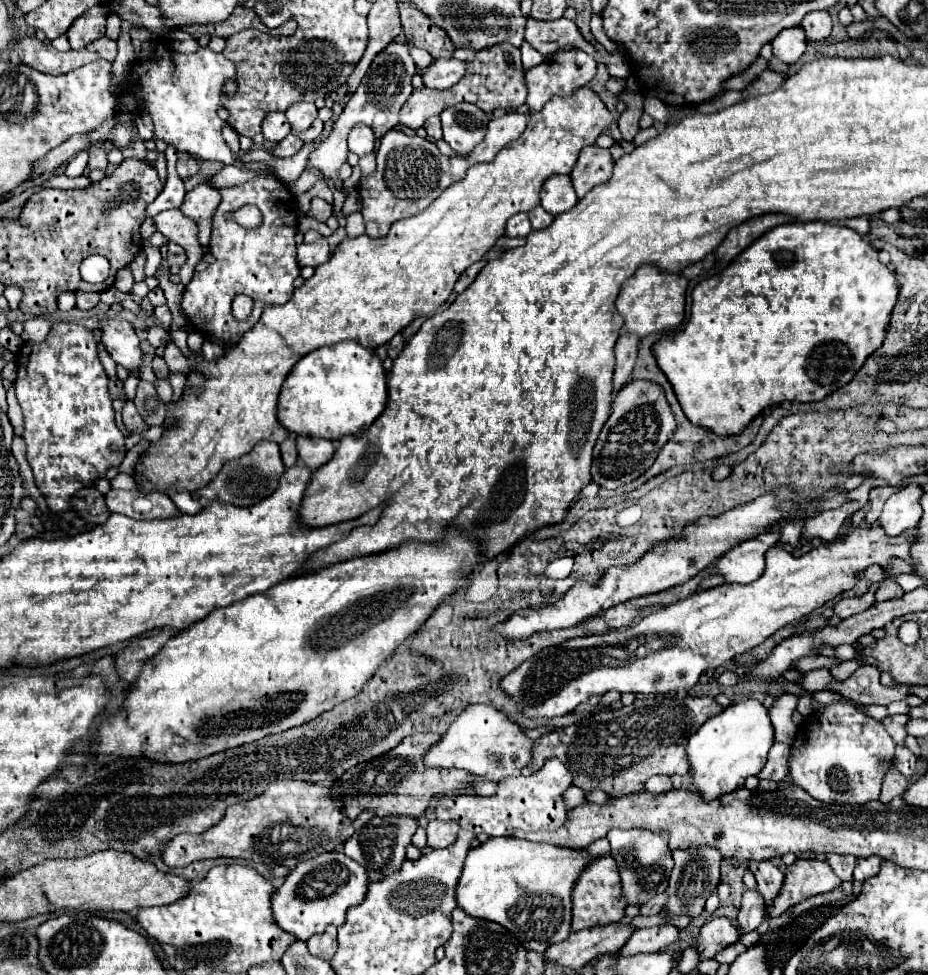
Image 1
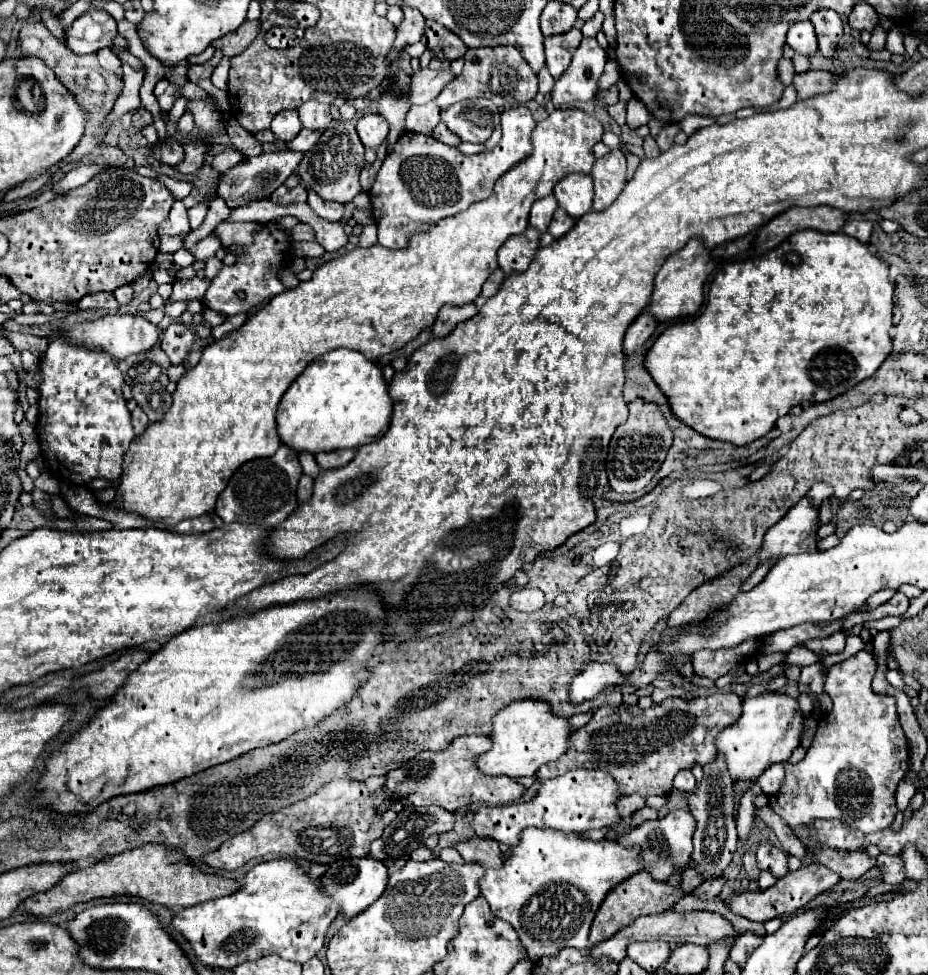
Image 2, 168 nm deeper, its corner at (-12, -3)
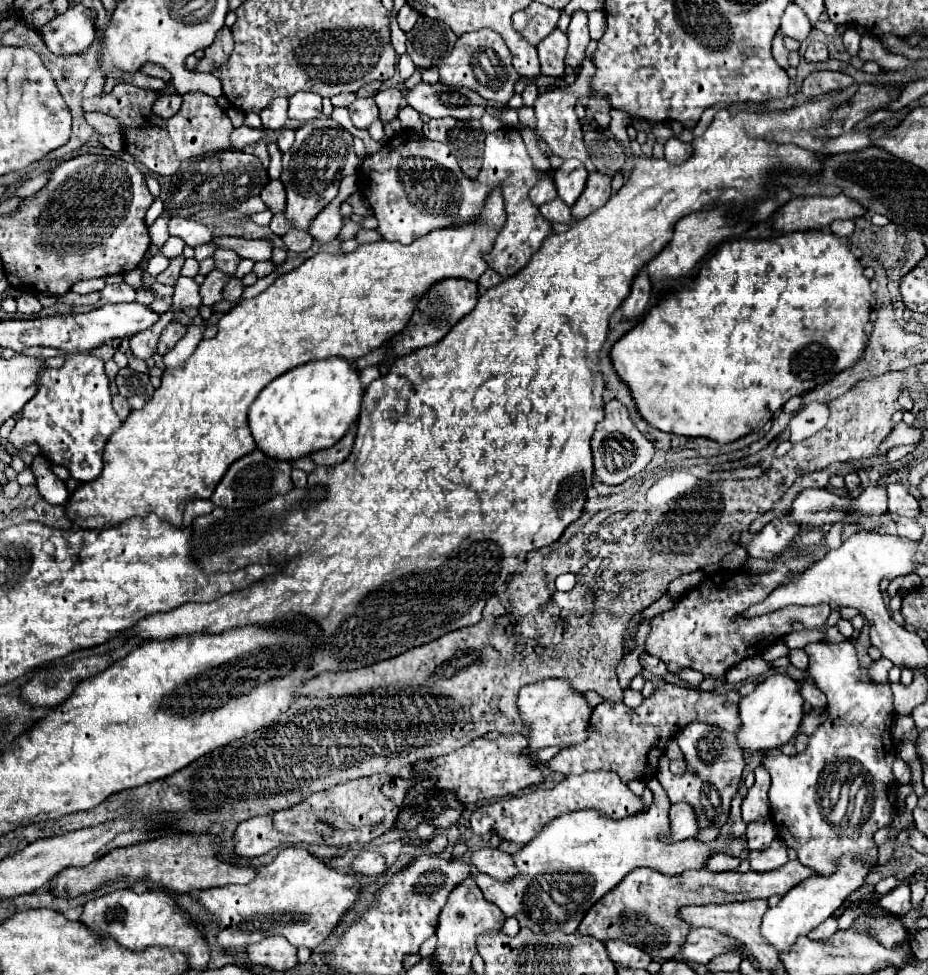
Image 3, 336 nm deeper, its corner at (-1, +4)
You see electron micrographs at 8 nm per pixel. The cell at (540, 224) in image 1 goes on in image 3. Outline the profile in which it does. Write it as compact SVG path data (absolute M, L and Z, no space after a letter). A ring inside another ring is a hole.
M559 197L553 199L553 201L549 201L549 203L545 203L545 205L541 205L539 209L541 209L543 217L547 221L551 221L551 223L571 223L573 221L571 209Z

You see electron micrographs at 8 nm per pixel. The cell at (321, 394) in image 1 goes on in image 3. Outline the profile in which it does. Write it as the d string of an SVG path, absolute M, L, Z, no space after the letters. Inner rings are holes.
M347 359L311 361L273 379L251 403L247 423L259 451L275 459L295 461L313 451L333 447L357 421L363 401L359 373Z

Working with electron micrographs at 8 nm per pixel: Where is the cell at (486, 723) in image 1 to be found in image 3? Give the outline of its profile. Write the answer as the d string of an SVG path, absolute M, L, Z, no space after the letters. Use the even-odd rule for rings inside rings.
M545 679L535 685L527 685L519 693L521 719L529 725L529 753L535 753L549 745L561 743L583 743L589 731L589 715L593 707L587 703L585 695L575 691L565 679Z

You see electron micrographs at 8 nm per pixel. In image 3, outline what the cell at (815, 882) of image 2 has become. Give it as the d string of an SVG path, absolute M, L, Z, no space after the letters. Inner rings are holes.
M789 861L779 869L767 873L755 871L685 871L683 875L669 877L657 873L655 869L635 869L631 871L615 889L611 889L603 899L599 899L589 913L583 917L579 925L579 933L591 935L599 941L621 939L625 943L633 943L649 953L653 959L673 959L677 947L685 943L685 935L689 933L689 923L677 919L677 911L685 905L709 905L709 903L733 903L747 901L757 897L785 895L789 889L805 881L813 871L799 861Z

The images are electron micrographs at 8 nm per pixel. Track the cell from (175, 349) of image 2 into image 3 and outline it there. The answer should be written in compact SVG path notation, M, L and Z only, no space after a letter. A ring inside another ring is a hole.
M169 323L169 325L165 327L165 331L161 333L157 353L159 353L159 355L165 355L169 349L173 349L173 347L175 347L175 343L177 343L185 333L187 333L187 327L185 327L185 325Z

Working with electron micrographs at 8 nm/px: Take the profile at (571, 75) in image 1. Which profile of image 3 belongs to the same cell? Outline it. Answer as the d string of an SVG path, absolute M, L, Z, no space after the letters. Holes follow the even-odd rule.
M575 11L571 15L567 37L569 37L569 51L567 51L565 63L569 67L579 67L585 57L585 49L591 41L589 29L587 29L587 11Z

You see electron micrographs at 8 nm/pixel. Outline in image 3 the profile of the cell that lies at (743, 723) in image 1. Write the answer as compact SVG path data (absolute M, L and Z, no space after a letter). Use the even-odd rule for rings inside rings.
M773 673L765 681L757 683L755 691L743 697L739 703L739 713L743 721L743 727L737 733L739 745L751 751L759 751L759 749L767 751L795 739L803 717L803 703L805 703L799 689L801 689L799 681L795 681L791 675L785 673Z

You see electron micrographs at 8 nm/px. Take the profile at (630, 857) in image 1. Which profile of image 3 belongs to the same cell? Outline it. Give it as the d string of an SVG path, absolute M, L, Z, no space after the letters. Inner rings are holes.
M677 803L671 805L671 841L681 841L681 839L693 839L699 833L697 827L697 815L693 811L693 807L689 807L689 803Z

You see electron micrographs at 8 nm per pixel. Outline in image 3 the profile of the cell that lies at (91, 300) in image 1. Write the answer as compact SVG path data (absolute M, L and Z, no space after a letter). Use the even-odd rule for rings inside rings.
M125 281L115 283L115 285L105 285L105 289L101 289L101 299L105 299L107 303L135 301L135 289L127 285Z

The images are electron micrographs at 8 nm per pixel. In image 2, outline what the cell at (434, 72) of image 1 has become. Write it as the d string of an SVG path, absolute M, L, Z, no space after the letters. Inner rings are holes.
M440 68L440 70L418 70L412 76L412 102L414 104L428 104L432 98L436 98L440 94L440 90L444 86L448 86L448 82L452 82L452 78L456 78L452 74L450 68Z

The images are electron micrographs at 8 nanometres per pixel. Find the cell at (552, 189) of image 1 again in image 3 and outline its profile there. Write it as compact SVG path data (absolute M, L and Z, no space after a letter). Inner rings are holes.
M567 159L559 169L553 171L553 179L559 191L559 197L571 207L575 199L583 193L585 183L587 183L587 169L581 161L577 159Z

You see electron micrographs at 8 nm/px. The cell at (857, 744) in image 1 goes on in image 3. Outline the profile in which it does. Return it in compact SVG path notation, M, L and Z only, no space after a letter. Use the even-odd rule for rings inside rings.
M843 641L843 643L837 643L837 645L827 645L827 643L809 643L805 647L805 653L809 655L809 673L811 677L815 679L815 685L827 695L827 709L829 709L829 715L827 715L827 721L821 723L817 727L817 731L811 735L811 743L807 747L807 751L795 755L795 757L787 757L781 753L781 749L769 749L765 751L765 755L761 757L761 765L769 771L771 775L771 789L769 789L769 803L771 803L771 819L777 827L777 837L791 849L797 851L799 855L799 861L801 865L805 867L811 867L813 871L817 871L819 875L831 875L835 871L835 863L839 857L843 855L849 855L849 857L863 857L867 859L871 865L877 863L877 845L873 841L873 835L877 829L881 827L887 827L891 825L893 821L893 815L895 815L895 803L897 803L897 785L895 785L895 777L893 777L893 771L891 771L891 761L895 759L895 743L893 743L893 737L891 737L891 725L893 725L893 717L895 717L895 709L893 709L893 695L891 695L891 687L889 685L875 685L875 683L865 683L861 679L861 667L859 667L859 661L857 661L857 651L855 647L849 643L849 641ZM851 781L849 785L849 803L847 803L847 809L845 813L831 813L835 809L835 805L839 803L839 797L841 797L841 787Z

